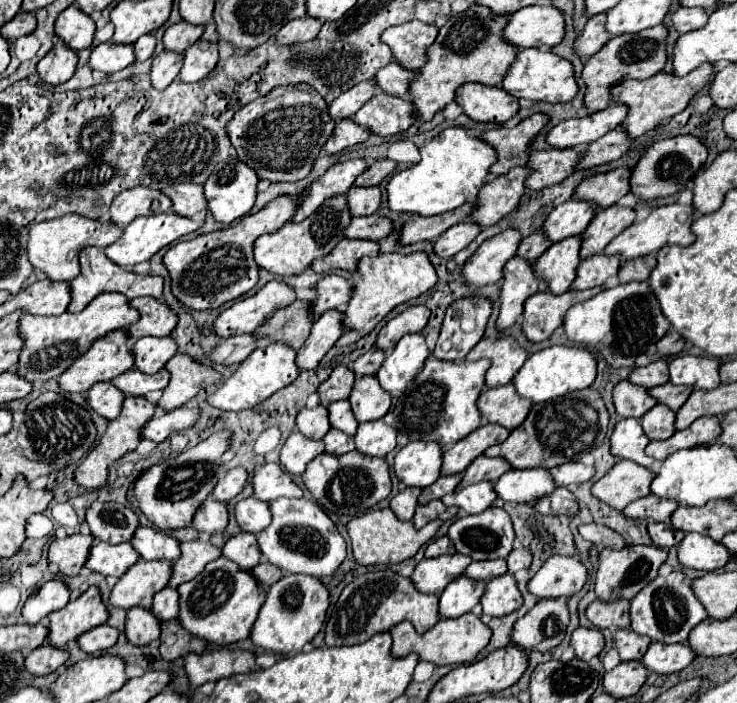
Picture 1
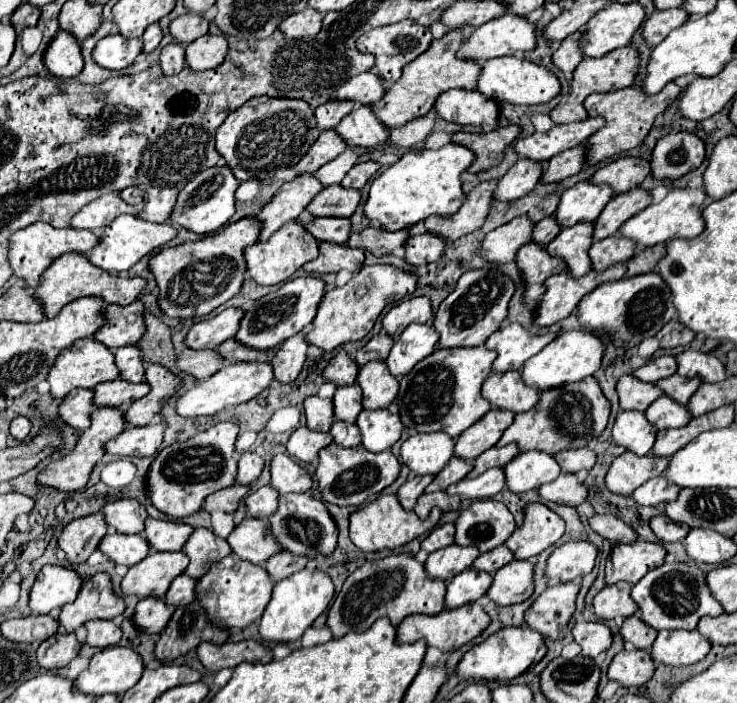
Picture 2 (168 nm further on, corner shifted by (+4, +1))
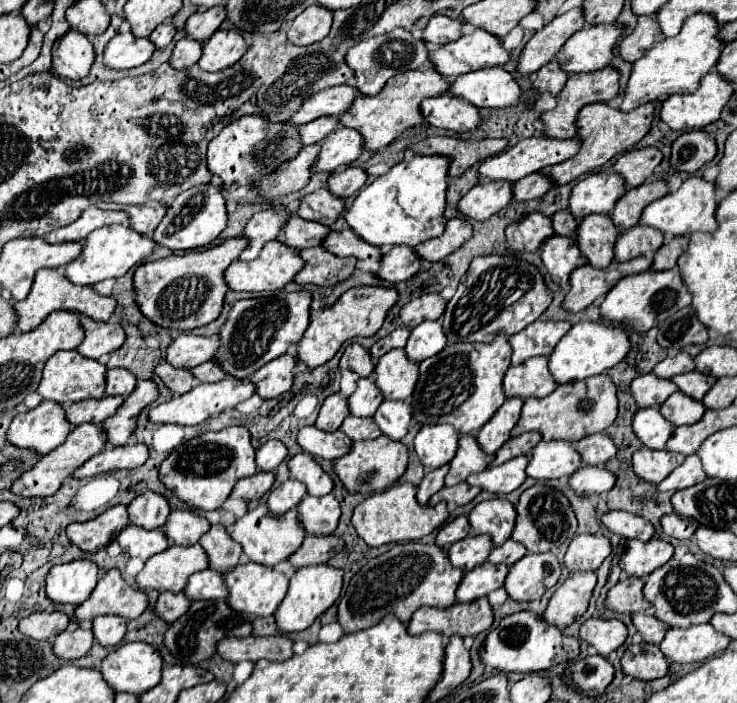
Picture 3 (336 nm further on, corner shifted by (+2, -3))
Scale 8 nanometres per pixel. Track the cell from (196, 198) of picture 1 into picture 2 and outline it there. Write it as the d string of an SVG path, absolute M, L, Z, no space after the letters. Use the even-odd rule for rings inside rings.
M148 186L146 192L148 192L148 204L140 212L140 218L150 222L166 222L176 206L176 198L180 190L172 186L166 186L166 188Z

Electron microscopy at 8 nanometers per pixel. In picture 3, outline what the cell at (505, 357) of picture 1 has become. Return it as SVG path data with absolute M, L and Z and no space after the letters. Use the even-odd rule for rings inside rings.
M536 320L530 326L526 326L522 332L510 336L512 344L512 364L522 364L528 358L534 356L550 356L556 348L558 340L570 330L570 322L566 320Z

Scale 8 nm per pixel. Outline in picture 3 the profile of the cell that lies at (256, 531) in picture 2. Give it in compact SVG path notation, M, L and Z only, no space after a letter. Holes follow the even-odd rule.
M260 504L236 520L234 530L232 530L232 538L242 546L244 554L252 562L264 564L264 566L276 566L278 562L288 560L302 546L302 540L306 538L306 530L300 522L296 508L282 514L282 516L276 516L276 514L270 514L266 504Z

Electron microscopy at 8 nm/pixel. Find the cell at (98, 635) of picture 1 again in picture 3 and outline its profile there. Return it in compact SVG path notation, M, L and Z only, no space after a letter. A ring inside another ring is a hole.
M96 616L94 636L102 646L116 646L126 634L126 618L122 616Z

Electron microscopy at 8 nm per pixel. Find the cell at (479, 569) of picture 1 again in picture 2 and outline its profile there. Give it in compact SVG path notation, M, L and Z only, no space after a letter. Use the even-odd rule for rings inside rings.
M498 546L496 550L490 550L490 552L486 552L486 554L480 554L480 556L474 560L472 568L494 574L496 570L500 570L502 566L506 566L508 562L512 562L512 558L514 558L514 556L512 556L512 552L510 552L506 546Z

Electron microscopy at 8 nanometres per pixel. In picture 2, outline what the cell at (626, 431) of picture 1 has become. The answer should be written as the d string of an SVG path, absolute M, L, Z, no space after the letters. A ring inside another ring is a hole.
M618 412L612 428L612 438L618 446L638 456L646 456L654 444L656 428L648 424L644 412Z

